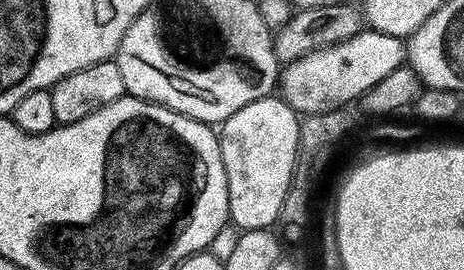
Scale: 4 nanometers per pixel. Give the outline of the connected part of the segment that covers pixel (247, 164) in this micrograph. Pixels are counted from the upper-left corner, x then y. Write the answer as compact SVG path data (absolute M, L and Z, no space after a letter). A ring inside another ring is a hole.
M272 95L257 99L253 103L245 103L241 111L233 111L233 115L229 115L229 119L221 123L217 136L221 159L225 163L225 179L229 183L229 221L232 226L236 225L236 230L271 229L280 220L282 204L285 203L298 159L300 120L300 114L296 113L282 96Z

